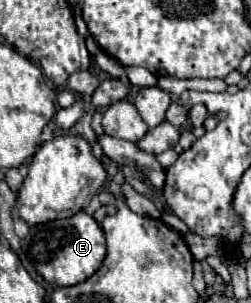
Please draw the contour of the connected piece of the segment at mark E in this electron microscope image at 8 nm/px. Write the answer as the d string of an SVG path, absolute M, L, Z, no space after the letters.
M76 213L74 217L68 219L56 219L48 221L42 225L30 227L30 233L22 241L22 247L30 261L34 263L36 271L48 281L56 283L58 287L68 287L68 285L78 285L90 275L94 275L104 261L106 255L106 239L104 231L96 223L94 217L86 213Z

